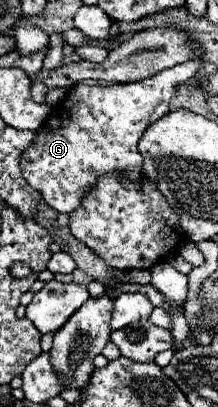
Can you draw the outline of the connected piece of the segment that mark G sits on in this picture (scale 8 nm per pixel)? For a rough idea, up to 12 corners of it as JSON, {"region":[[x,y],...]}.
{"region":[[193,58],[131,84],[73,84],[23,152],[69,214],[99,174],[141,176],[139,138]]}

